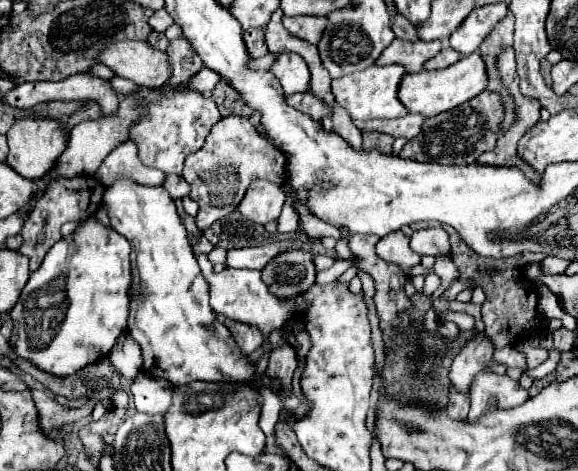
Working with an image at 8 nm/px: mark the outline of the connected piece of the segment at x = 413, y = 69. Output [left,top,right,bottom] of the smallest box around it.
[375,39,441,73]

